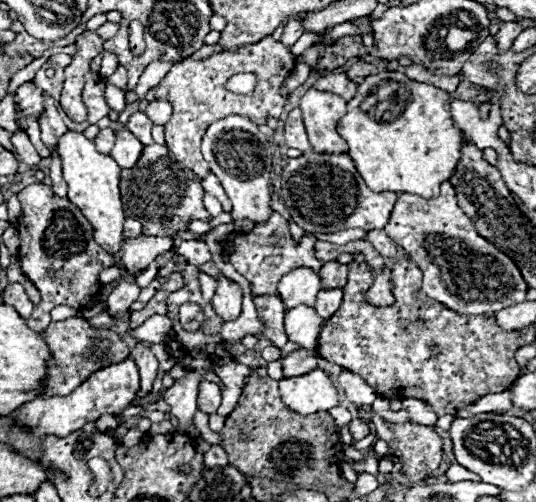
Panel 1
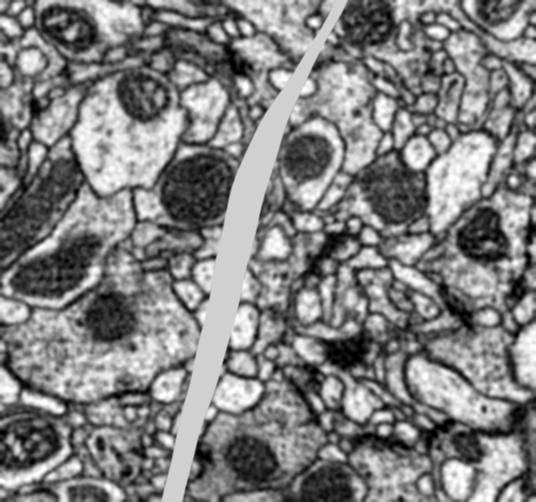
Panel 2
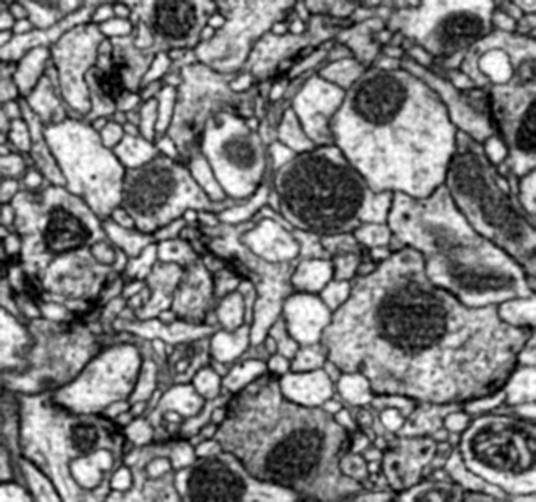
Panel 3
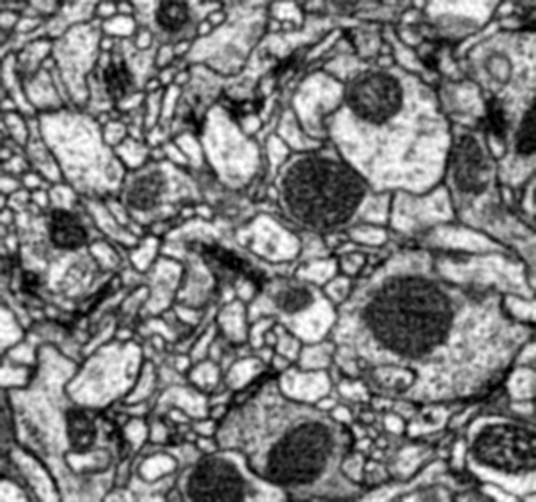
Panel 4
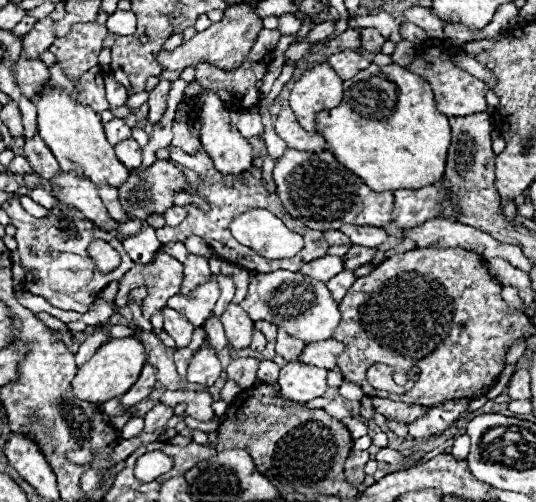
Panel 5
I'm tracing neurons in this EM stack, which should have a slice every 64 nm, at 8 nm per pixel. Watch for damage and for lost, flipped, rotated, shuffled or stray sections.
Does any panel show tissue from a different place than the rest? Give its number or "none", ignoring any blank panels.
none

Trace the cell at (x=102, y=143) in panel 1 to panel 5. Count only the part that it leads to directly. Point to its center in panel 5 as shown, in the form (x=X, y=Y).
(x=116, y=131)

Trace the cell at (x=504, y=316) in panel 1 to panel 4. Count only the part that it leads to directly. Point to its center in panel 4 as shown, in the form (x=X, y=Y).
(x=528, y=312)

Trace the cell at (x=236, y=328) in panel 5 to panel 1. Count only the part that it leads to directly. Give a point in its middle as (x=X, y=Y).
(x=227, y=302)

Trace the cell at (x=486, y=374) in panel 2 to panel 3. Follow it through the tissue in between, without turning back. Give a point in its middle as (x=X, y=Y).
(x=61, y=351)

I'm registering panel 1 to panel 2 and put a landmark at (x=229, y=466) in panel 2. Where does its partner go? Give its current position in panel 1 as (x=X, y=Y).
(x=314, y=463)

